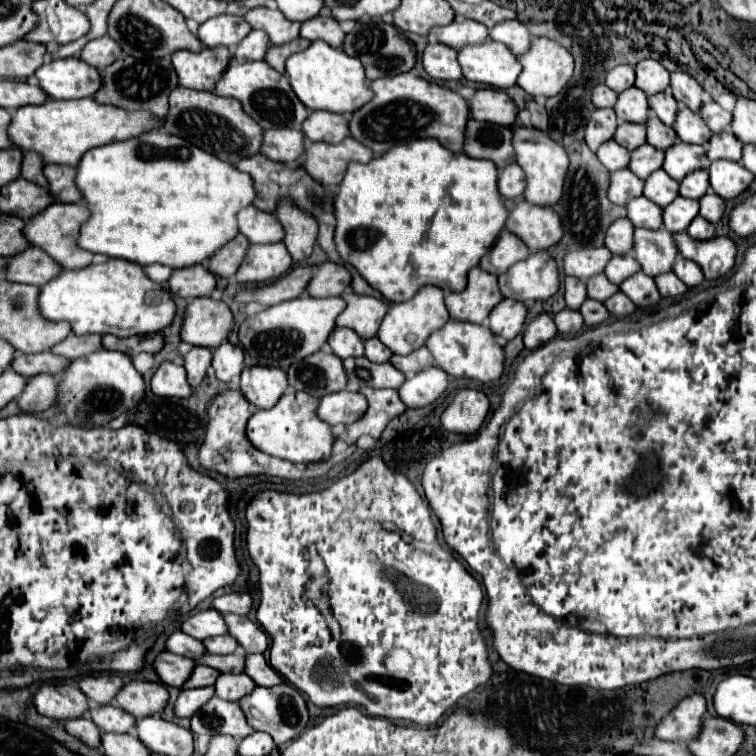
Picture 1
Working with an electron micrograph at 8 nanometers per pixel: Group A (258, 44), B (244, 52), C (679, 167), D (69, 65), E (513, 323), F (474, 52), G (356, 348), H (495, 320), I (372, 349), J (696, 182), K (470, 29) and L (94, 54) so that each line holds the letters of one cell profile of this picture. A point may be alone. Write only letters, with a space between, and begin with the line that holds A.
A B
C
D
E H
F
G
I
J
K
L

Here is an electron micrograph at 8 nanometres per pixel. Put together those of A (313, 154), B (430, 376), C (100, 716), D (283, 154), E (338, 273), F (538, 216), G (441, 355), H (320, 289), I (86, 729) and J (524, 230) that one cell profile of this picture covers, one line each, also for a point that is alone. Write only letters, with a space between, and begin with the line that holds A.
A
B
C
D
E H
F J
G
I

